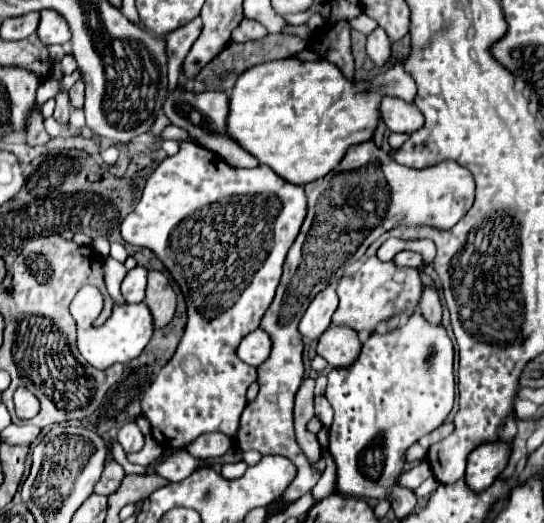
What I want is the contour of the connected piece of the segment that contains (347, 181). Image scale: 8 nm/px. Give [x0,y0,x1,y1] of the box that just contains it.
[235,139,475,505]

